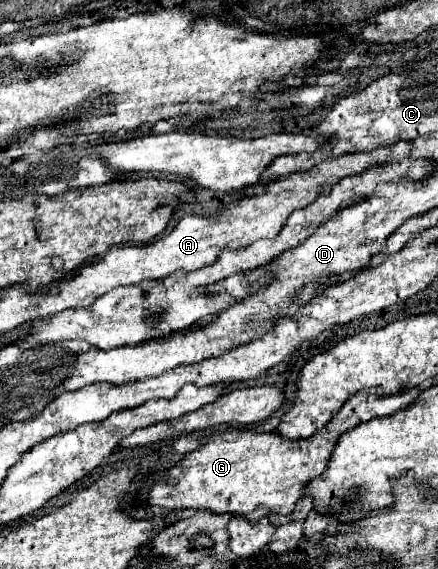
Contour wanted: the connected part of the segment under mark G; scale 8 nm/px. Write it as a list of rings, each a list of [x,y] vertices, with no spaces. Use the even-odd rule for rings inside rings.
[[[418,387],[390,397],[356,393],[326,423],[322,431],[298,441],[290,441],[274,433],[254,433],[252,429],[226,429],[222,433],[214,433],[196,451],[186,453],[178,465],[164,471],[164,477],[158,479],[150,489],[148,505],[166,507],[170,511],[196,509],[240,515],[250,523],[268,513],[292,513],[294,503],[304,497],[306,481],[318,477],[326,469],[326,461],[330,459],[334,441],[340,437],[340,433],[374,417],[396,413],[398,409],[410,405],[418,393]]]

